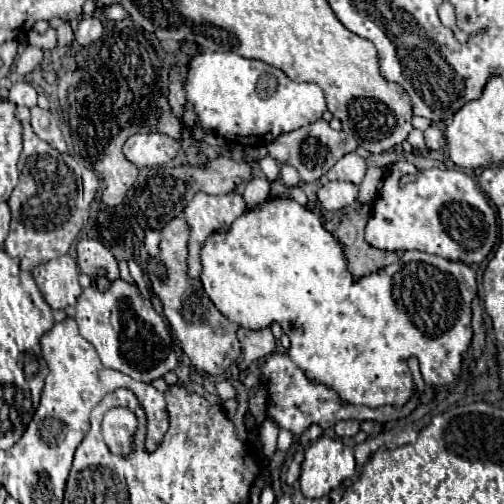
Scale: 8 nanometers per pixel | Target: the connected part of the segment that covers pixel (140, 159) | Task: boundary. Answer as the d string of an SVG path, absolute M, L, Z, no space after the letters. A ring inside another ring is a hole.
M132 135L124 143L124 155L138 167L156 167L168 163L178 153L180 143L166 135Z

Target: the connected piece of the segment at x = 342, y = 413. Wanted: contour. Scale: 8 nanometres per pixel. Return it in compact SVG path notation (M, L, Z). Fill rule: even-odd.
M274 353L266 359L264 369L262 369L264 381L268 385L268 393L270 393L270 401L268 401L268 415L272 419L276 419L276 423L288 431L294 433L294 437L300 437L312 423L322 425L324 429L332 429L336 425L336 421L340 419L356 419L356 421L392 421L392 419L400 419L410 415L416 409L416 397L412 401L408 401L402 409L394 409L390 405L386 407L378 407L378 409L370 409L364 405L342 405L340 397L334 389L326 387L324 383L316 383L310 381L294 363L286 353Z

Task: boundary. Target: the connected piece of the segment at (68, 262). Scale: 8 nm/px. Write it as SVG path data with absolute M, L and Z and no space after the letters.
M62 255L34 269L34 281L52 309L74 305L82 293L78 285L78 267L70 255Z

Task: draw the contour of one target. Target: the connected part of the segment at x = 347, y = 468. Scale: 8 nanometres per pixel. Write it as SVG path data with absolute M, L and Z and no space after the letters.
M320 437L304 453L300 469L302 495L310 499L328 495L354 473L354 467L356 461L350 447L346 447L340 439Z

